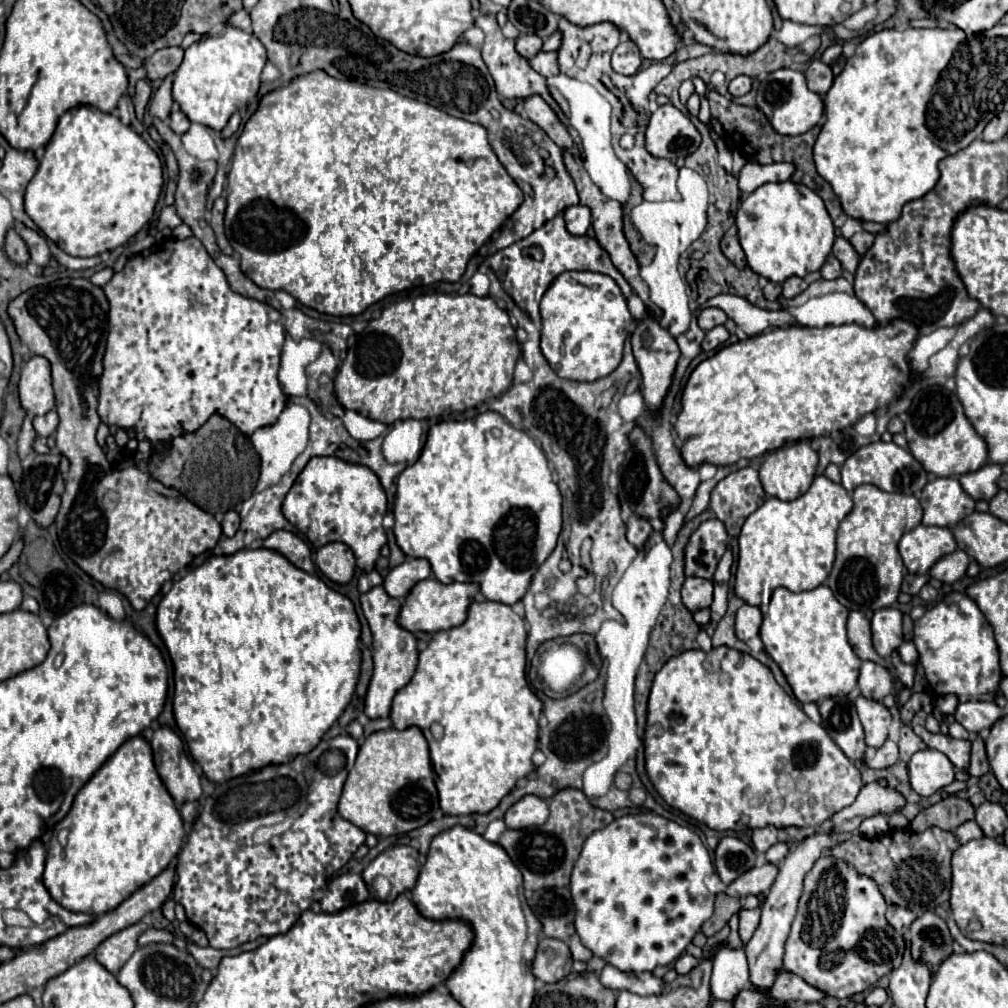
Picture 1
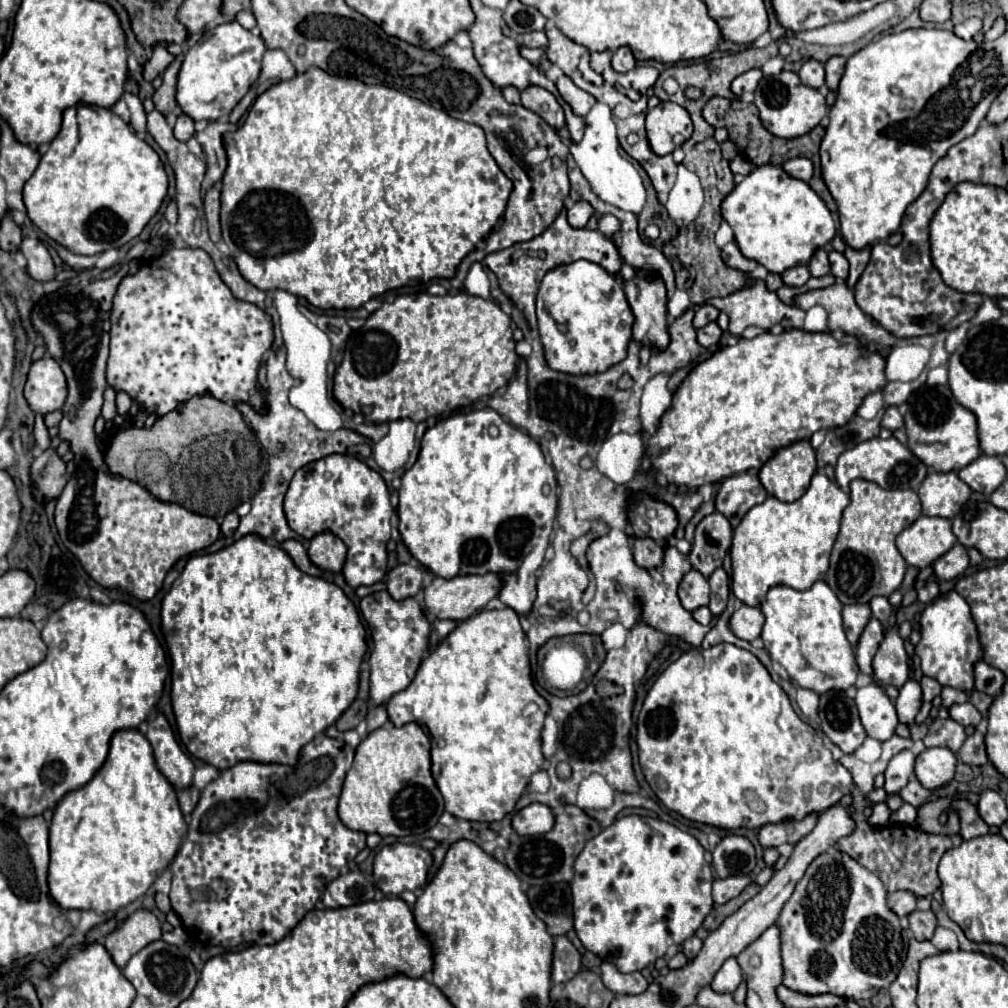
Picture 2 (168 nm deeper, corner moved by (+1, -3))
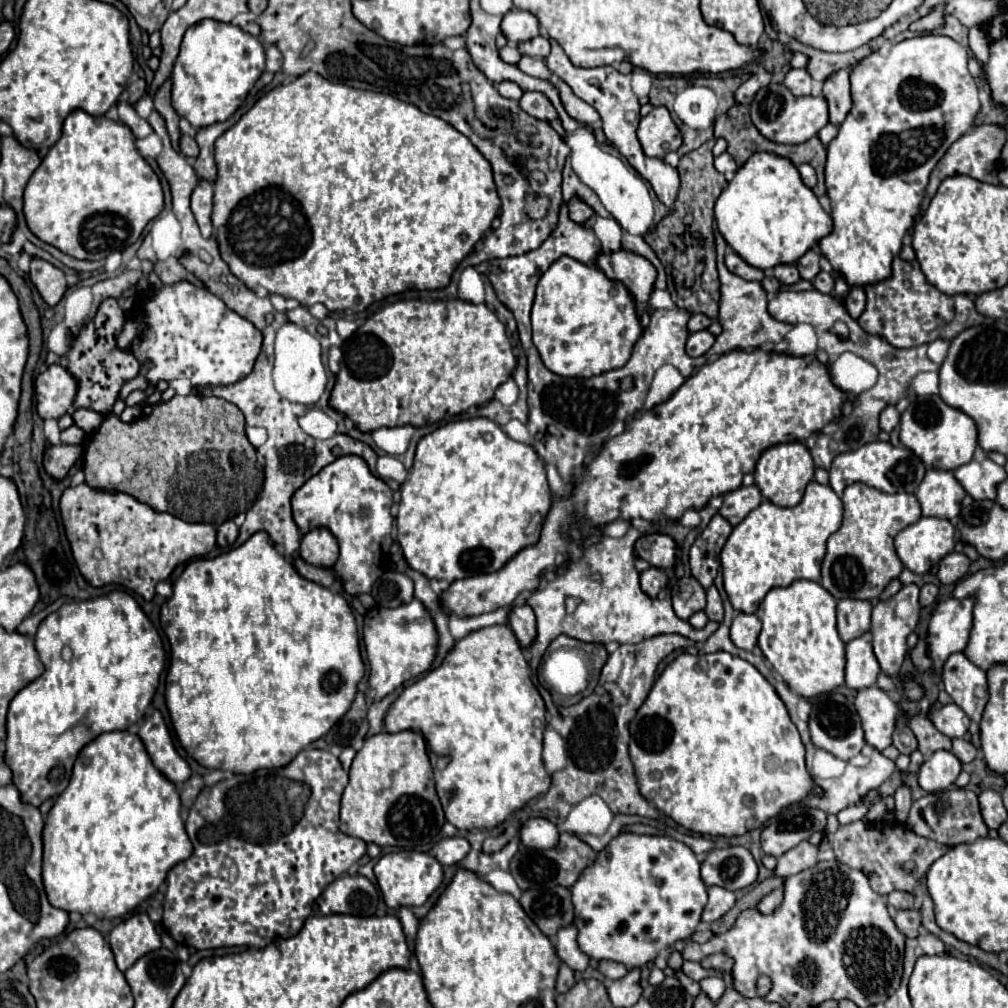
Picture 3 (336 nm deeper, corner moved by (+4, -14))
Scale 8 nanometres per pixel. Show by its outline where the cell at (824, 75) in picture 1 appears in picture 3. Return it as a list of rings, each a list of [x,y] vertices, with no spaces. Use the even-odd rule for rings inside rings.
[[[800,68],[800,70],[790,70],[786,74],[784,86],[794,94],[794,96],[808,96],[812,92],[812,78],[810,74]]]

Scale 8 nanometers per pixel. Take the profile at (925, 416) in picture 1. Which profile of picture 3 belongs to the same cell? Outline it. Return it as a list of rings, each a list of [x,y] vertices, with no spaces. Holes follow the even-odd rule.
[[[918,396],[910,402],[900,420],[900,442],[918,454],[928,468],[956,470],[972,460],[978,446],[978,430],[970,416],[948,406],[940,396]]]

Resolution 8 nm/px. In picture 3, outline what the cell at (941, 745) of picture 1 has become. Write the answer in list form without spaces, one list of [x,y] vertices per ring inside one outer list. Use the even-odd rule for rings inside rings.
[[[916,714],[910,718],[910,730],[914,732],[918,740],[918,750],[924,754],[924,758],[930,758],[930,754],[938,750],[950,750],[952,740],[936,730],[932,720],[924,714]]]

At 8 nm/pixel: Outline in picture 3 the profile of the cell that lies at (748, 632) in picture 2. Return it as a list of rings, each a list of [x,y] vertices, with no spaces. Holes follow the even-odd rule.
[[[736,614],[732,626],[730,626],[730,638],[732,642],[742,650],[752,650],[758,642],[762,622],[756,614]]]

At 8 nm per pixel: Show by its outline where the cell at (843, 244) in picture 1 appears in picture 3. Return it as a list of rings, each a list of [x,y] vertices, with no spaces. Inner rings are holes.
[[[820,272],[818,278],[814,278],[812,282],[814,282],[814,288],[822,294],[830,294],[834,290],[834,278],[830,272]]]

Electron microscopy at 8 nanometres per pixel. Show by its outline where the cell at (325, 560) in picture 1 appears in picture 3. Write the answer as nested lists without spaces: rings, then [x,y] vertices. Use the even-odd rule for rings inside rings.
[[[326,528],[312,530],[300,542],[300,556],[312,566],[332,568],[340,556],[338,542]]]

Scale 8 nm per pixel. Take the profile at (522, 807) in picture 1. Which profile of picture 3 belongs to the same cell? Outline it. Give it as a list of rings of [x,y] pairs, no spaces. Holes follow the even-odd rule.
[[[528,818],[520,828],[520,840],[528,848],[550,848],[558,842],[558,828],[546,818]]]

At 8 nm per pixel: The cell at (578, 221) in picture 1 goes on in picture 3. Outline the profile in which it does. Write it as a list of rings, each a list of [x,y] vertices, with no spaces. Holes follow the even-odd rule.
[[[572,198],[568,208],[570,208],[570,220],[576,224],[584,224],[590,216],[594,216],[594,210],[584,202],[578,202],[578,198]]]

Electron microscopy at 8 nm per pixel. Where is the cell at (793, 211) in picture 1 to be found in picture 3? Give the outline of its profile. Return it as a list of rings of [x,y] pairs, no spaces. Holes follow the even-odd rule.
[[[762,152],[752,154],[720,194],[716,222],[728,246],[750,266],[764,272],[778,264],[796,264],[832,232],[832,218],[822,210],[814,192],[802,184],[796,166],[786,158]]]

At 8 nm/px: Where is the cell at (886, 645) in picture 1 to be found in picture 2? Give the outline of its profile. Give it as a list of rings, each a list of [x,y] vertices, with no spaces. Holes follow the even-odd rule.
[[[871,617],[871,621],[867,623],[867,627],[863,629],[863,633],[859,637],[859,643],[855,645],[857,667],[859,667],[861,673],[865,673],[869,677],[873,677],[873,665],[871,665],[871,661],[873,661],[873,657],[877,653],[877,647],[881,643],[881,639],[883,639],[883,631],[885,631],[883,623],[877,621],[875,617]]]

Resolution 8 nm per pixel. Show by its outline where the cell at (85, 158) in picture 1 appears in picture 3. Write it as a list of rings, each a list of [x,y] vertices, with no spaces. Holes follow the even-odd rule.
[[[82,110],[68,114],[62,126],[62,138],[48,150],[24,190],[24,216],[32,234],[78,260],[104,260],[110,252],[132,246],[162,208],[162,184],[150,164],[136,152],[130,128],[106,116],[94,118]]]

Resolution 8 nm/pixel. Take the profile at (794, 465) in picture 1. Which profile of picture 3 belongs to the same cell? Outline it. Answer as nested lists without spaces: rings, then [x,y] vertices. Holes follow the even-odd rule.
[[[788,442],[788,444],[778,444],[778,446],[768,448],[756,464],[754,480],[762,496],[770,500],[772,504],[782,506],[782,508],[796,506],[802,500],[808,482],[814,480],[814,462],[812,462],[810,450],[802,442]]]

